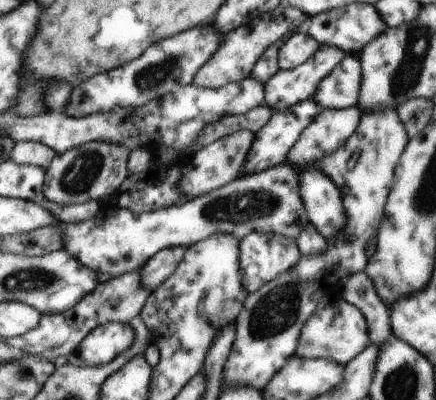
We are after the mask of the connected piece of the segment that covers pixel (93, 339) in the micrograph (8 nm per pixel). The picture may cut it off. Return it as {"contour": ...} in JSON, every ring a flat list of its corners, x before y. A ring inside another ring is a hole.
{"contour":[[110,322,94,329,68,355,67,363,78,367,110,364,134,344,135,330,128,322]]}

